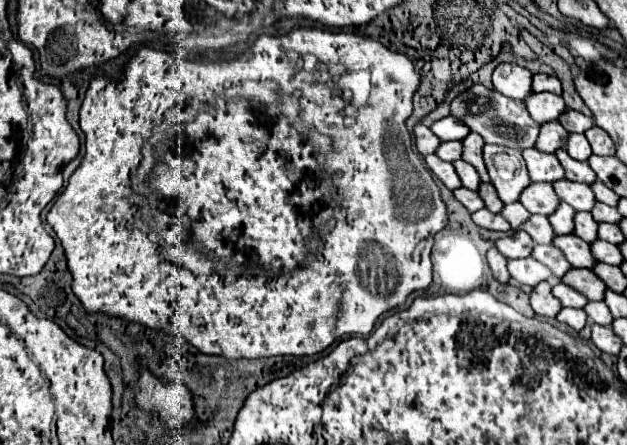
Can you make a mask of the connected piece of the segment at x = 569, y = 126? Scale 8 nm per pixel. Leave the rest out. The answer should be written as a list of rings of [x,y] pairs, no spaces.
[[[566,109],[564,113],[560,113],[558,121],[568,133],[584,133],[592,127],[592,119],[582,115],[580,111],[574,111],[574,109]]]

